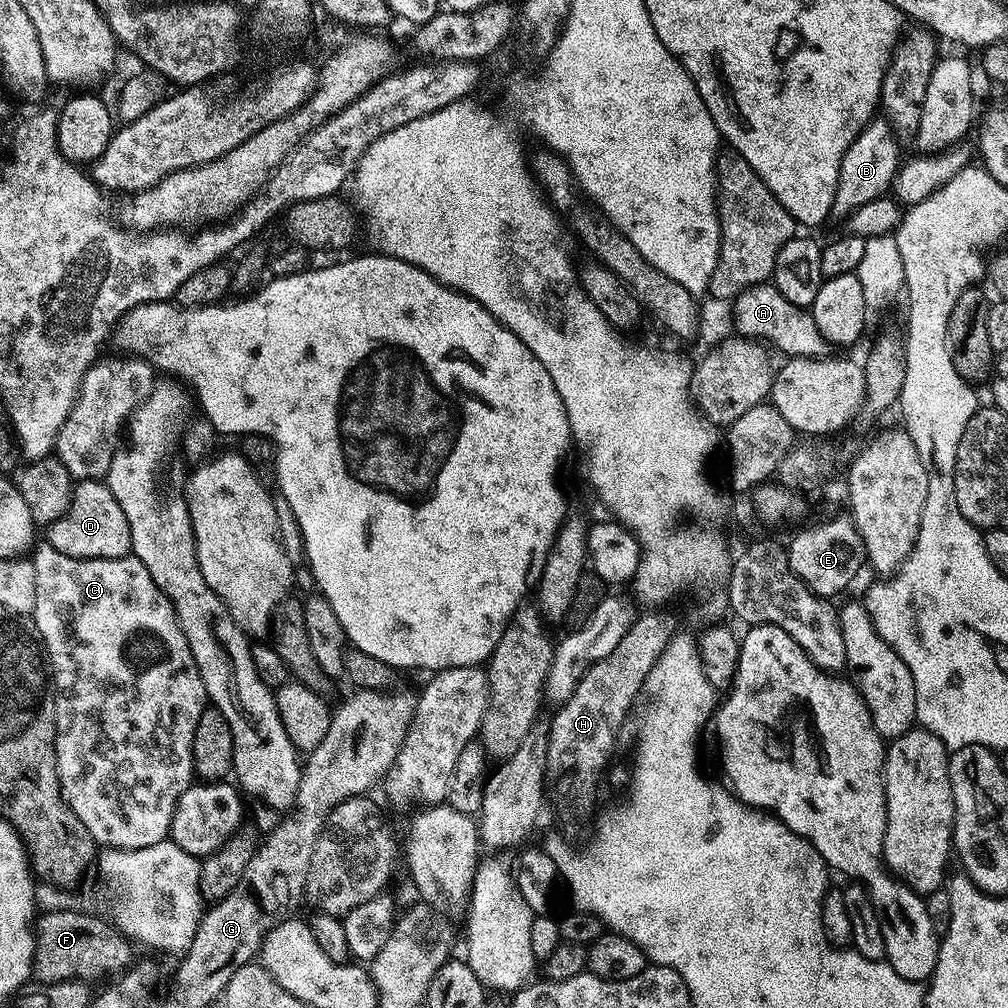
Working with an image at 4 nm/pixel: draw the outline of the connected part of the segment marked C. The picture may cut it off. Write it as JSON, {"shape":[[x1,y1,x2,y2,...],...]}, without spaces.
{"shape":[[40,542,35,545,30,558,34,562,34,610,30,615,36,621,40,642,50,661,50,680,56,695,56,769,64,800,70,810,78,814,82,826,90,830,90,838,105,848,140,848,169,839,178,798,182,798,184,791,194,783,194,726,198,726,198,718,203,714,208,700,202,674,194,662,186,634,182,634,174,606,166,594,158,590,154,578,150,578,150,570,146,570,140,559,131,554,109,560,79,560,54,550,54,546,47,542]]}

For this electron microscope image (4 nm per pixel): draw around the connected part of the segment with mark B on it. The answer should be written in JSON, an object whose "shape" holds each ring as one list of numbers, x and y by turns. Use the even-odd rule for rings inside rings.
{"shape":[[873,118,868,125,858,134,858,138,846,150,840,167,840,181,832,199,831,215,846,218,858,206,866,206,866,202,877,200,893,187,897,169,902,164,900,158,900,144,895,129,887,119]]}

